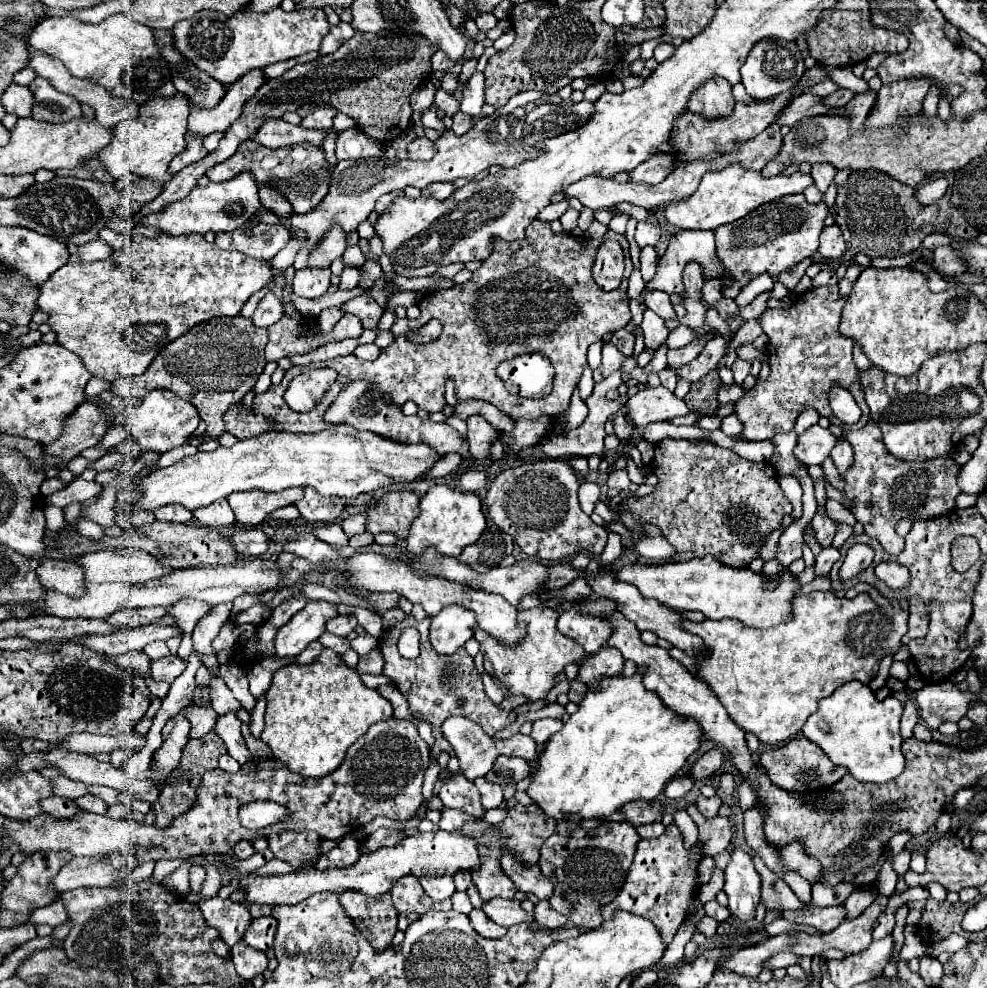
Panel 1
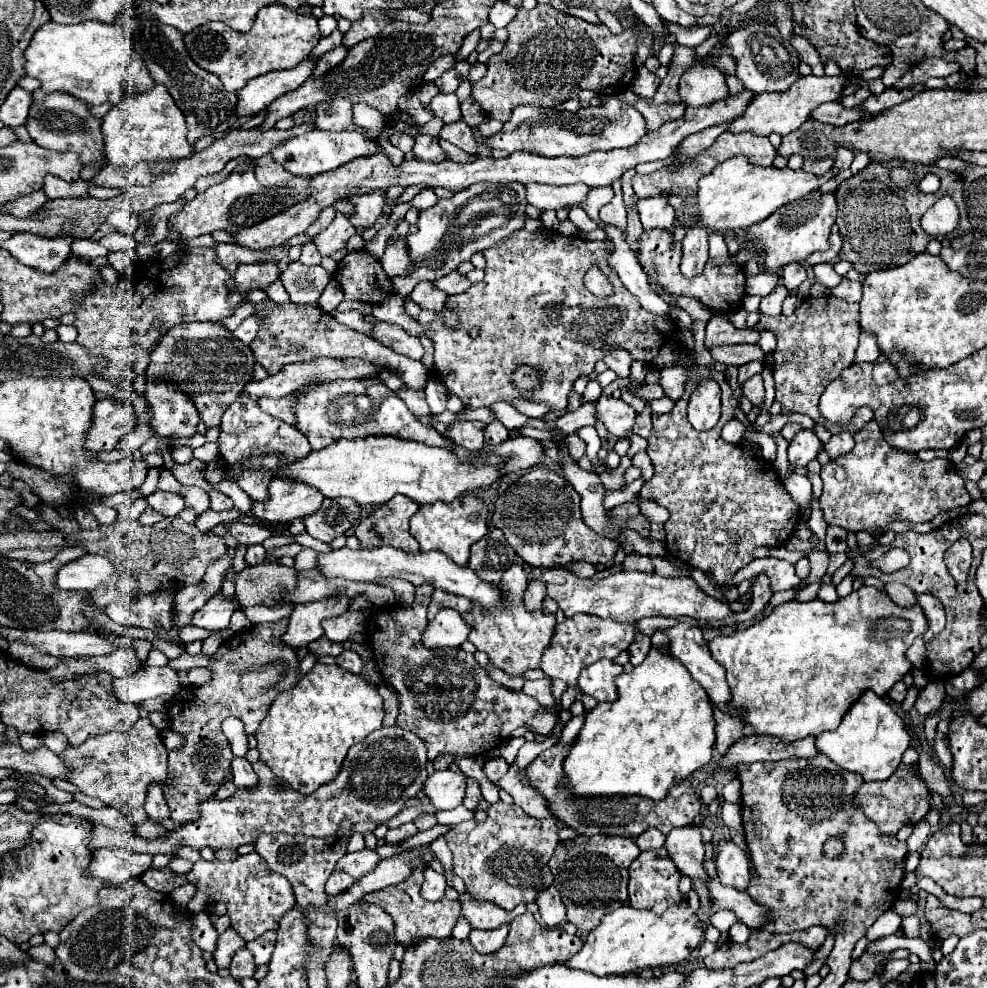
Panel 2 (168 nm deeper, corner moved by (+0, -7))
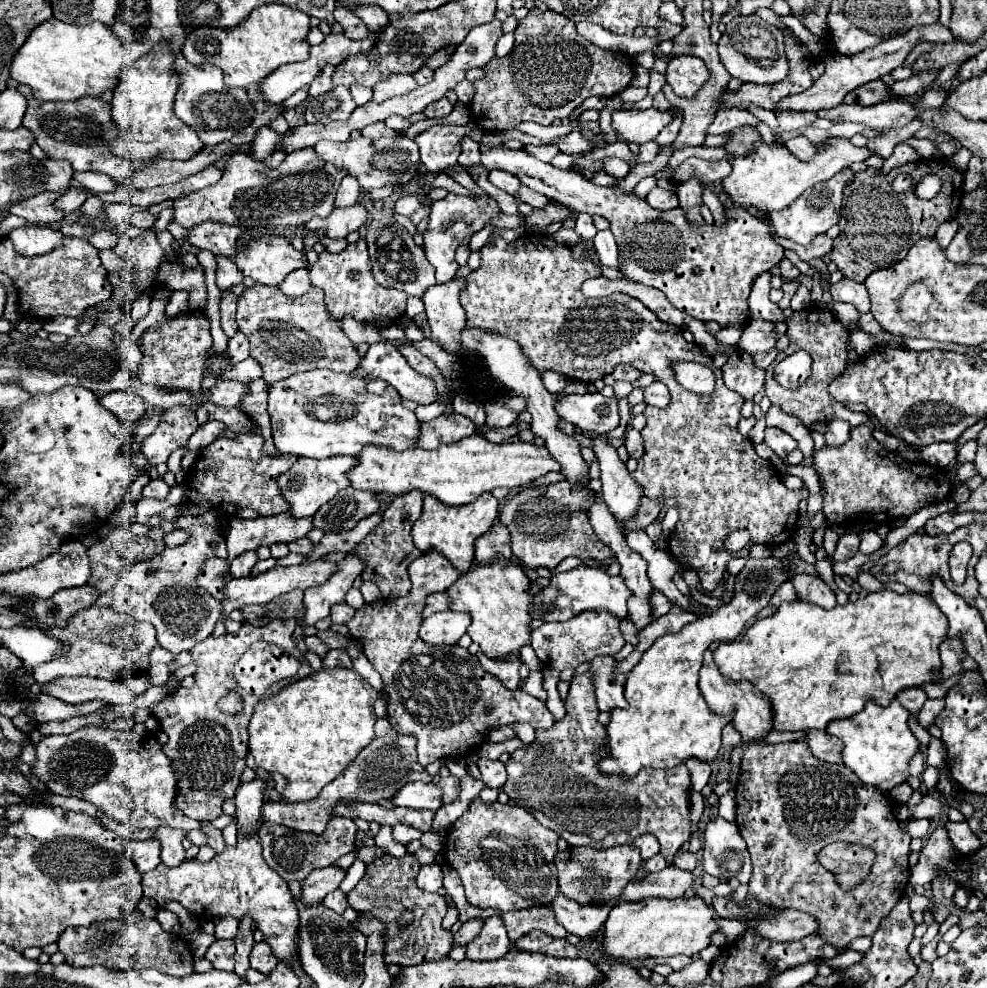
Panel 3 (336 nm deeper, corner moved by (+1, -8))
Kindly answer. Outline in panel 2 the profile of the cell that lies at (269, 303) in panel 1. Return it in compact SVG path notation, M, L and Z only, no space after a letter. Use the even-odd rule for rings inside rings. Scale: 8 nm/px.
M250 316L250 318L242 320L242 324L240 324L232 334L234 334L234 338L238 338L240 342L250 344L250 342L254 340L256 332L258 332L258 318L256 318L256 316Z

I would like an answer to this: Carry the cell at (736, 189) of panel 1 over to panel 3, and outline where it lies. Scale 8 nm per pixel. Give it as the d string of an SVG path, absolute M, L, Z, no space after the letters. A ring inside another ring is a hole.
M831 139L829 147L825 147L823 143L817 145L817 157L813 157L813 161L801 163L801 161L797 161L797 157L793 157L789 153L787 147L781 147L777 143L767 145L761 141L761 145L757 145L757 153L753 153L753 157L735 157L733 159L733 171L731 171L731 175L727 175L721 181L721 185L723 185L723 189L727 189L727 195L731 197L733 203L737 203L745 209L753 207L759 213L771 213L771 211L789 207L805 189L813 187L819 181L831 179L833 175L837 175L839 171L843 171L845 167L849 167L855 161L865 161L869 155L873 155L869 149L855 147L847 139Z

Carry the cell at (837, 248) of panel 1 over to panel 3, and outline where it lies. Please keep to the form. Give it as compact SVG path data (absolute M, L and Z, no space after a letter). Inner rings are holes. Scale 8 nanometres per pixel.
M827 235L817 237L817 239L813 241L813 245L807 245L807 247L801 247L801 245L793 243L793 241L785 241L785 239L781 239L781 237L775 237L775 241L777 241L781 247L795 251L795 253L799 255L799 259L805 261L805 263L809 263L809 261L815 259L815 257L825 257L825 255L829 255L831 249L833 249L833 239L827 237Z

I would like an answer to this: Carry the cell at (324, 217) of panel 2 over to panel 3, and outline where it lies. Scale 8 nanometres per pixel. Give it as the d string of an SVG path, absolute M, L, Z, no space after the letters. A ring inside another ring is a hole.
M347 175L341 181L339 189L334 201L334 207L348 207L354 205L361 192L361 187L358 181Z

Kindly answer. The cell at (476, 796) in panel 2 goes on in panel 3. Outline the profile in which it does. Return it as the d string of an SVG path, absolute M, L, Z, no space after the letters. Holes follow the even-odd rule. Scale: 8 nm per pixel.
M449 775L449 777L445 777L445 779L439 779L437 781L439 785L441 785L441 789L443 789L443 803L453 803L457 797L459 797L459 779L457 777L453 777L453 775Z

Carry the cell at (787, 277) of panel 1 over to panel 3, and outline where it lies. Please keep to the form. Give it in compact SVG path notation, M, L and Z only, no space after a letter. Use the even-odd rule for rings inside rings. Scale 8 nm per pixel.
M783 259L783 261L779 263L779 271L781 271L781 277L787 279L787 281L795 281L795 279L801 275L799 269L797 269L789 259Z

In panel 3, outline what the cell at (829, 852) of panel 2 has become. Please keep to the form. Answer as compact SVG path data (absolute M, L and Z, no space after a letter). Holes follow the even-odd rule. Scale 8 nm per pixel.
M837 841L823 847L817 853L817 859L823 863L825 869L837 873L841 885L853 887L867 877L869 867L875 860L875 852L859 844Z

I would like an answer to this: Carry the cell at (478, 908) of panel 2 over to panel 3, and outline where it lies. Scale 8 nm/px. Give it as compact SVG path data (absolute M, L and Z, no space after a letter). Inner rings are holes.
M469 919L461 925L461 929L453 935L453 945L467 945L477 933L483 929L483 919Z

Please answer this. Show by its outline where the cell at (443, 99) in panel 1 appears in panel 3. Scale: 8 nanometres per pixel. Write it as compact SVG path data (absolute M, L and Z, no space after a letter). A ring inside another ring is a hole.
M443 97L443 99L435 101L433 105L427 105L423 113L425 113L425 117L437 117L437 119L441 119L441 117L447 117L451 113L451 109L453 109L453 105L449 103L447 97Z

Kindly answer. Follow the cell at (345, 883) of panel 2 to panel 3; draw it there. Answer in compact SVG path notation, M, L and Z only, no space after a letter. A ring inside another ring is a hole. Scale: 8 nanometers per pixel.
M335 889L333 893L329 893L329 895L323 899L323 905L329 907L329 909L333 909L335 913L343 913L345 907L347 907L347 897L345 897L345 893L343 893L341 889Z

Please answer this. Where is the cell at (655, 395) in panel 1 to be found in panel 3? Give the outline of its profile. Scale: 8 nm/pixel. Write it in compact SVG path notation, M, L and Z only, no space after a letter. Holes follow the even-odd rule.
M601 393L587 395L563 395L555 409L561 419L577 425L579 429L595 435L607 435L619 427L619 405L615 397L603 397Z

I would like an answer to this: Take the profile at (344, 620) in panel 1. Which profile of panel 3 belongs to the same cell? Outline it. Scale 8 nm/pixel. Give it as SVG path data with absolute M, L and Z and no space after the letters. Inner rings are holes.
M347 603L335 605L335 607L331 609L331 623L335 623L335 625L345 625L349 619L353 619L353 615L355 615L355 609L349 607Z

